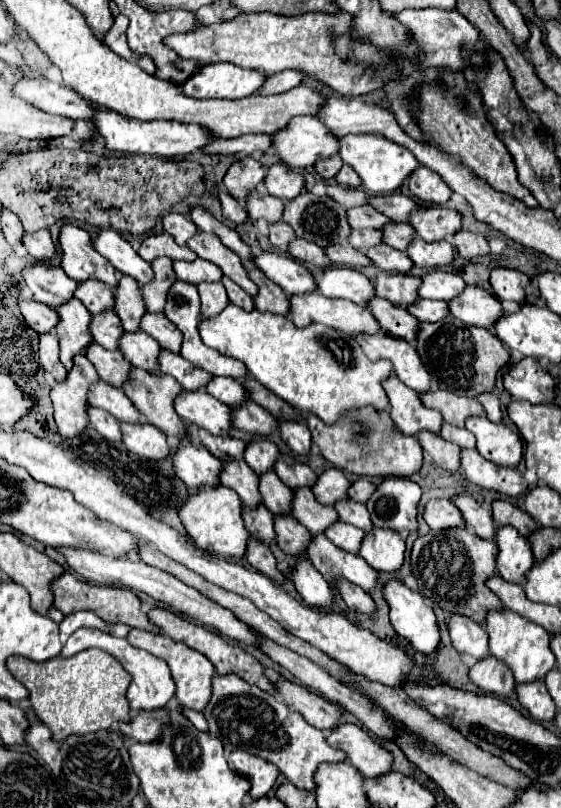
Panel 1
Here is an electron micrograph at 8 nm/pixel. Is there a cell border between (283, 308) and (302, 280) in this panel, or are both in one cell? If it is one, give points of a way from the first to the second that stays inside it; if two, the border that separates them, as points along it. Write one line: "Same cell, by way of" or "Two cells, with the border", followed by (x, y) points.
Two cells, with the border (256, 267), (262, 270), (262, 273), (269, 280), (278, 284), (290, 297)

